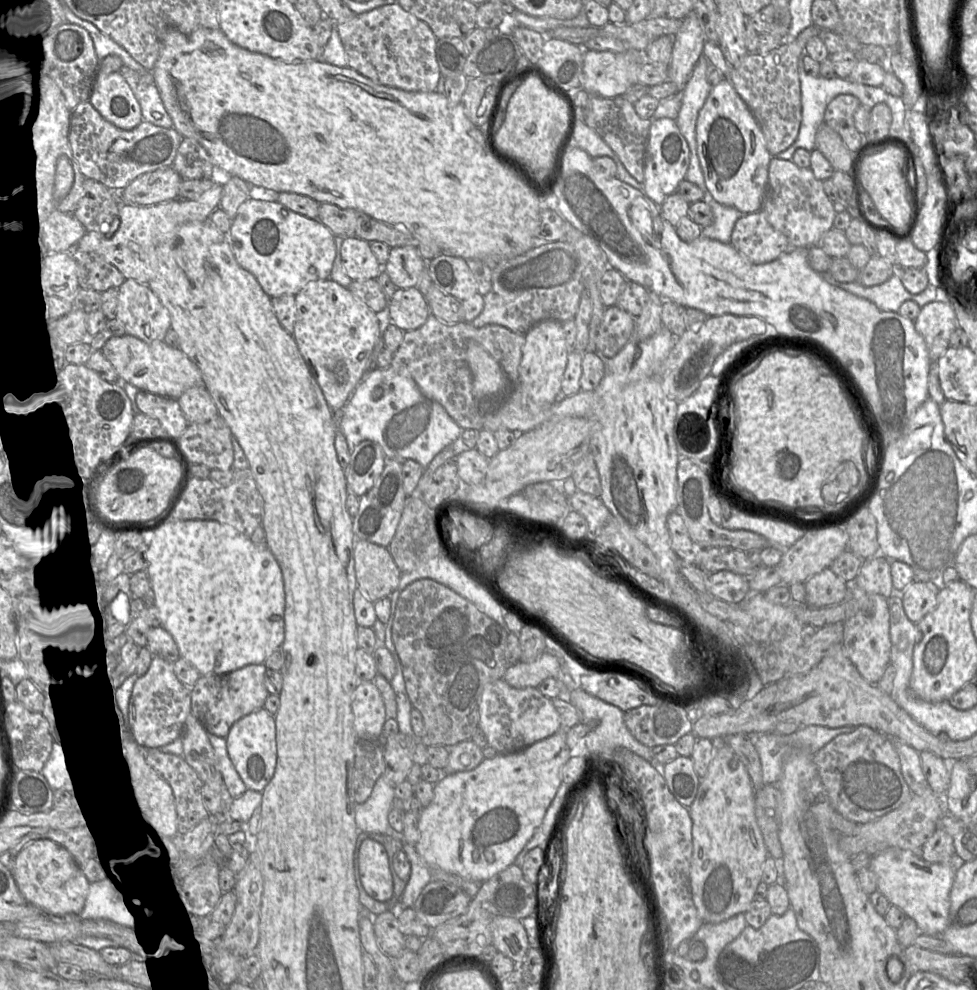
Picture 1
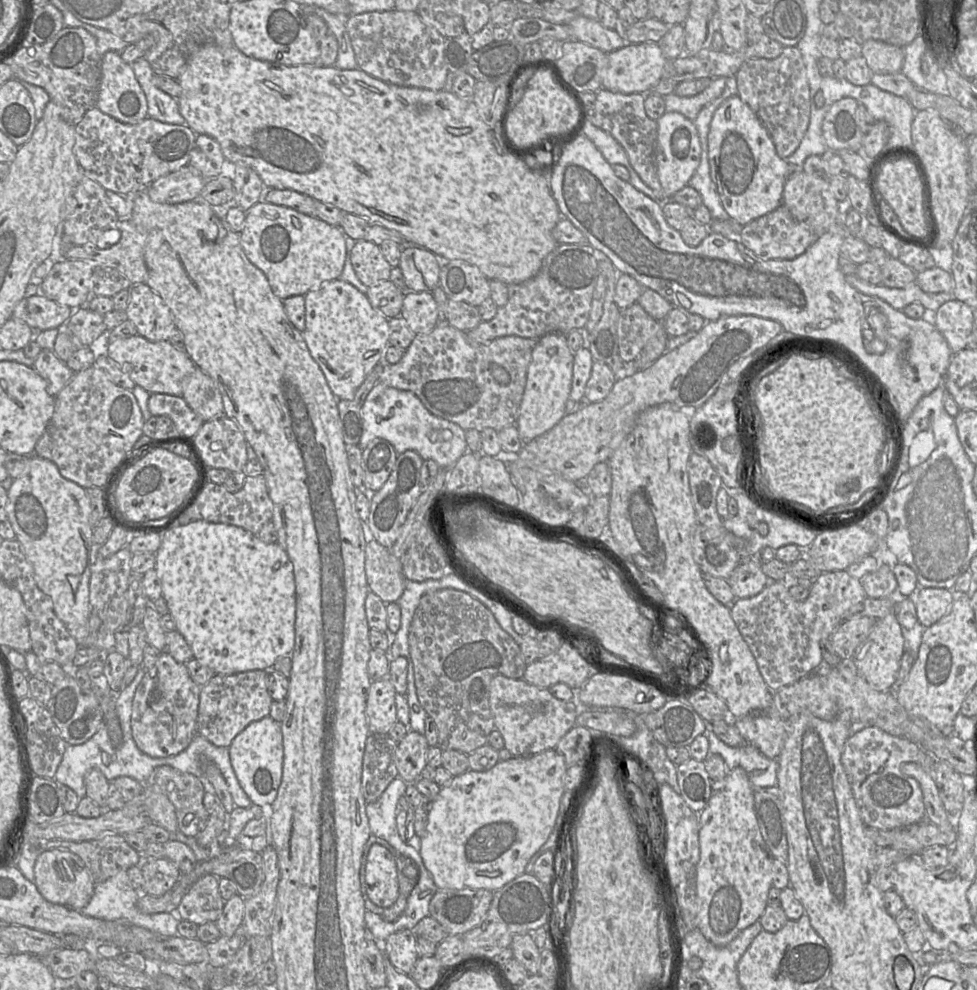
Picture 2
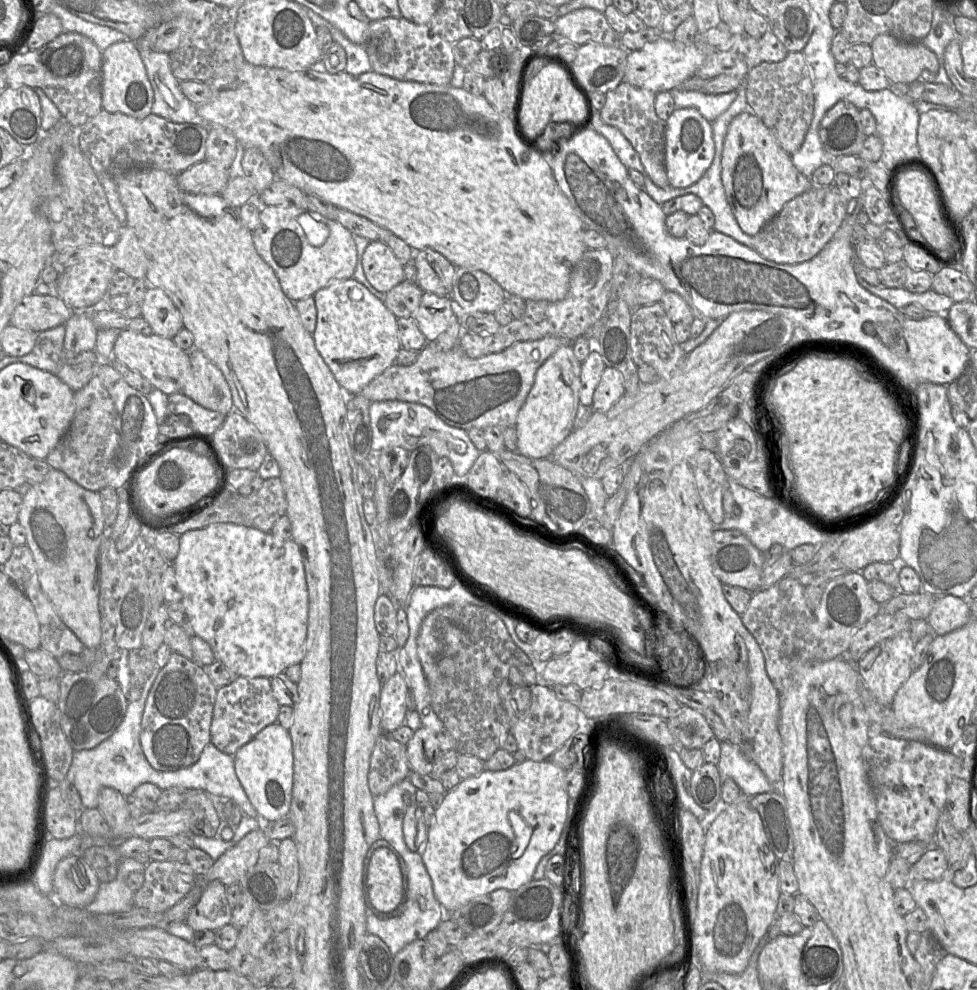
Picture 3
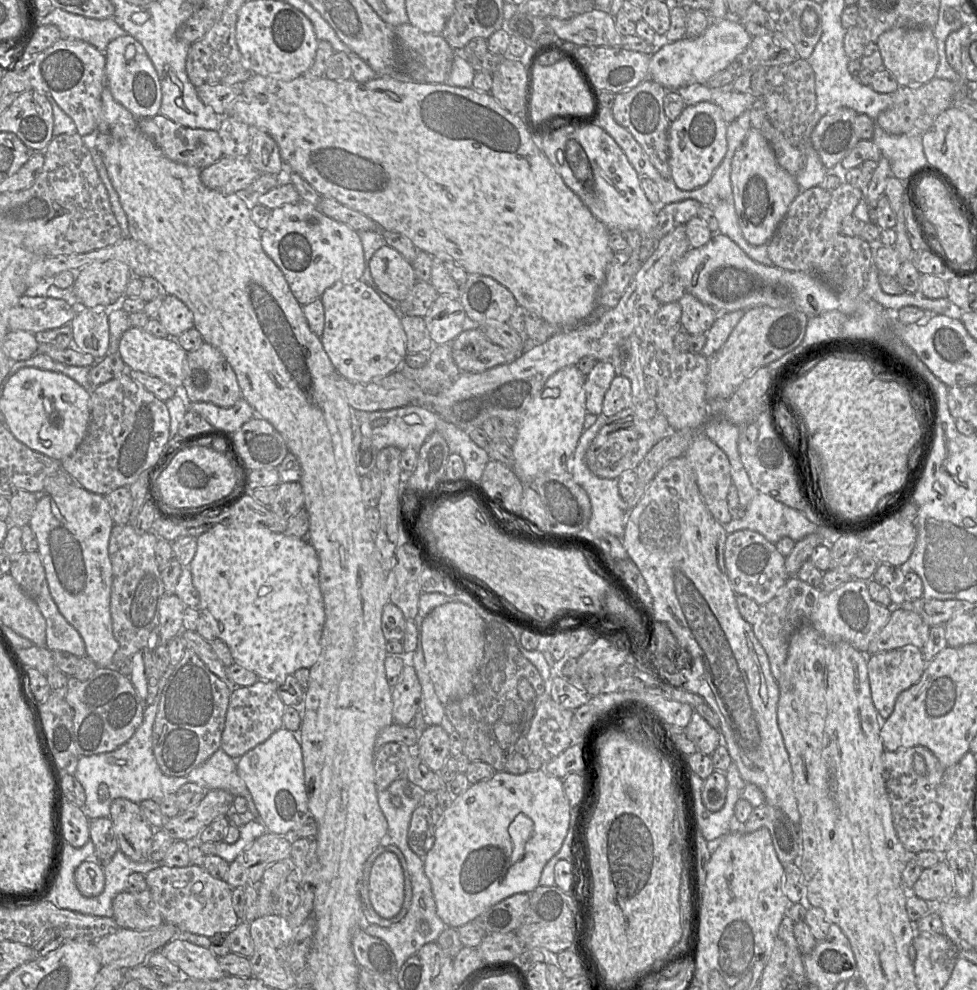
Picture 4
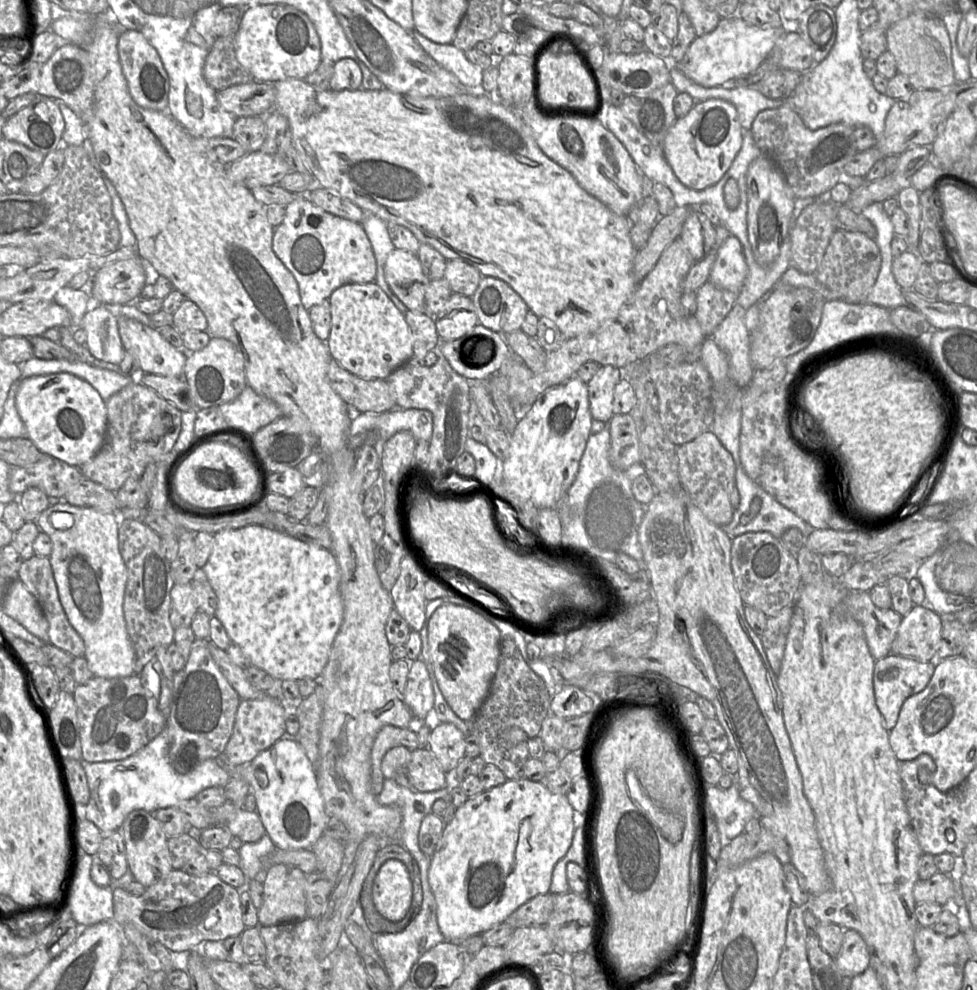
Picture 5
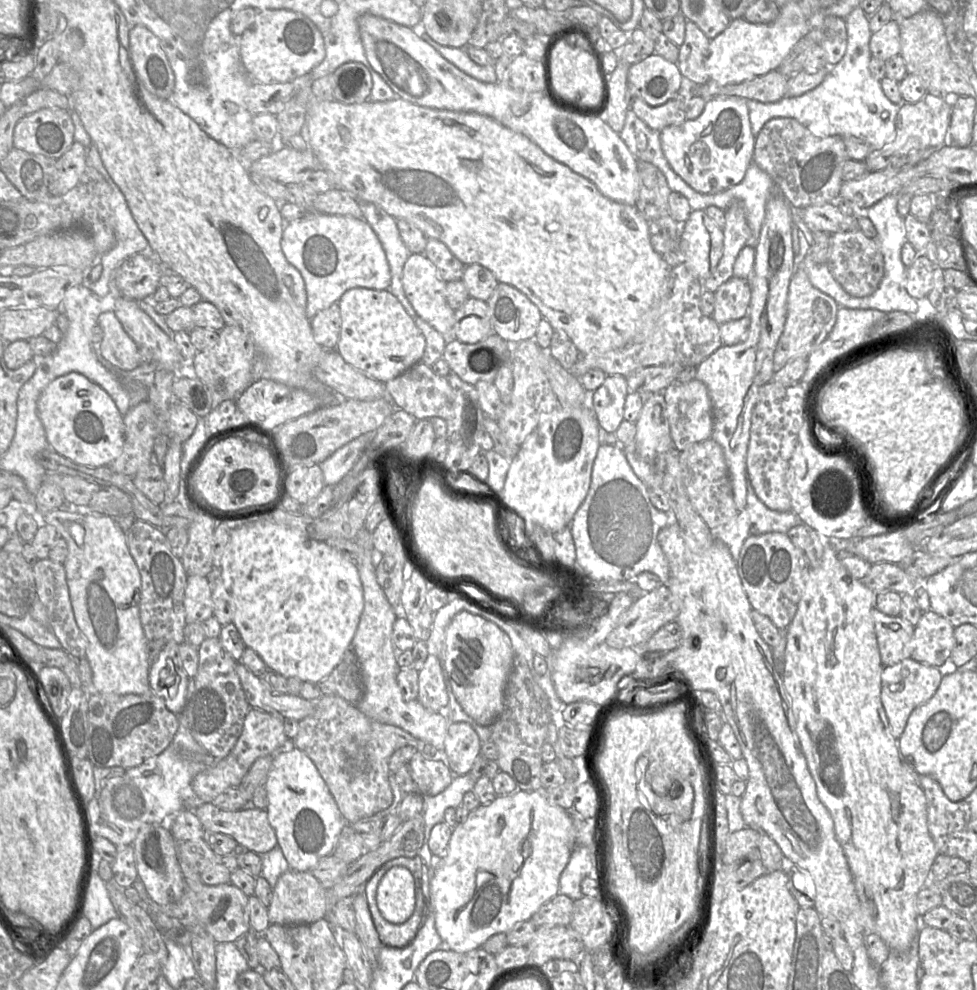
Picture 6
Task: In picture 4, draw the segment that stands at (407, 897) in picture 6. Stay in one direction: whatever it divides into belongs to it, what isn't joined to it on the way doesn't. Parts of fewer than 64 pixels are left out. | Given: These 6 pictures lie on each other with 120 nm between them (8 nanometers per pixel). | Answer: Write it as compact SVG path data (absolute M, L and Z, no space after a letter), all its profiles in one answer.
M381 853L369 876L369 898L376 913L385 919L396 916L404 902L404 874L397 855Z

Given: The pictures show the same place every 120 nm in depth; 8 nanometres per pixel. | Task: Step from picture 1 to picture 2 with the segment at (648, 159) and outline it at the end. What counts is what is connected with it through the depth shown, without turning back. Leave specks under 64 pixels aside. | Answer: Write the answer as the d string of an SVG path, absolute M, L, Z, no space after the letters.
M665 113L656 122L658 127L655 157L657 174L664 200L668 200L673 194L688 185L700 163L701 144L693 121L680 113Z

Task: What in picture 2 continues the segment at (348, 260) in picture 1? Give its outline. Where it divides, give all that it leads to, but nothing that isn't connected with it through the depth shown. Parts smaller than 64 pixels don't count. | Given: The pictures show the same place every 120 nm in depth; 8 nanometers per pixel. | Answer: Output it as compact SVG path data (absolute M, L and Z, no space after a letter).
M358 240L350 252L350 260L359 280L367 287L389 281L392 267L380 247L371 241Z

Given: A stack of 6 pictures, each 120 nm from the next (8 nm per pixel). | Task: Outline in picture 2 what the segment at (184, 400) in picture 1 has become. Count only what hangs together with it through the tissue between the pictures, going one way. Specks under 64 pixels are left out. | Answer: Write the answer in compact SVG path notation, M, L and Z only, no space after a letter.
M198 367L188 377L182 397L204 421L224 415L222 395L216 382Z

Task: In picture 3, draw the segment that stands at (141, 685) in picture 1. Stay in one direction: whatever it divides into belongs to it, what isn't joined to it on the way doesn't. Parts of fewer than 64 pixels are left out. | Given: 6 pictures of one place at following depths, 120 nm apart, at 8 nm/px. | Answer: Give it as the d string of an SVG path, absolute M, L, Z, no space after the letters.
M172 652L168 660L168 663L160 669L160 672L158 673L153 685L149 690L143 715L142 715L142 720L141 720L140 744L146 759L148 760L149 764L153 768L160 771L171 771L171 770L176 770L179 768L190 766L199 759L200 754L204 749L204 747L211 742L210 727L212 722L213 709L216 700L217 690L218 687L216 687L212 683L209 676L207 675L207 673L204 671L203 667L199 663L197 663L195 660L191 660L184 657L177 652Z

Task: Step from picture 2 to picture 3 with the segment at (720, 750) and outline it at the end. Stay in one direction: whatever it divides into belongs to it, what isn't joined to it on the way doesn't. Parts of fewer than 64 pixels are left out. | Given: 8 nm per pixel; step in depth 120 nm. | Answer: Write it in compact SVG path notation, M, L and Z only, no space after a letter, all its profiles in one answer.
M721 741L720 746L721 755L717 767L721 783L723 778L733 779L747 797L776 789L760 767L748 759L736 745L729 741Z

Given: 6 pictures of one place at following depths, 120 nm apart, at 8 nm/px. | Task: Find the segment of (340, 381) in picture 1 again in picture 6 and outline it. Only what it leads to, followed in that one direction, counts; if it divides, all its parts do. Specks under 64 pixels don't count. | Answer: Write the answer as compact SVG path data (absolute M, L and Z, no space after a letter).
M355 287L347 290L337 303L342 323L336 350L355 369L386 383L421 362L426 340L389 290Z

